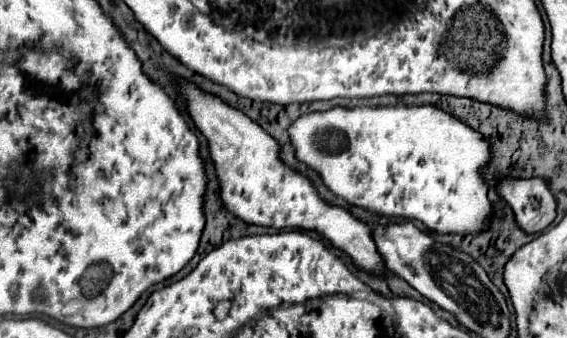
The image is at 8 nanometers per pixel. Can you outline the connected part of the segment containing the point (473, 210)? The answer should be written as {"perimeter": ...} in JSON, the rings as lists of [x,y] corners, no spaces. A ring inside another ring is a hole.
{"perimeter":[[[425,104],[425,106],[335,106],[325,112],[309,112],[301,114],[289,126],[291,144],[295,150],[295,158],[307,168],[315,170],[323,184],[339,198],[349,204],[371,210],[379,216],[387,218],[409,218],[423,222],[429,230],[441,234],[459,234],[459,236],[477,236],[489,230],[493,220],[493,204],[487,198],[489,184],[485,182],[483,168],[491,164],[491,144],[489,140],[461,122],[457,116],[447,114],[445,110]],[[317,142],[329,142],[331,146],[315,146]],[[393,174],[399,174],[399,182],[395,186]]]}

